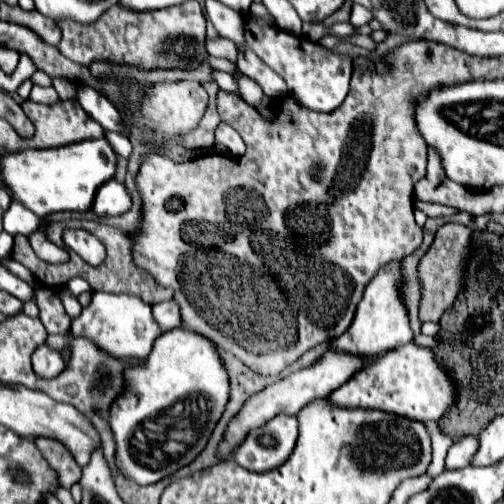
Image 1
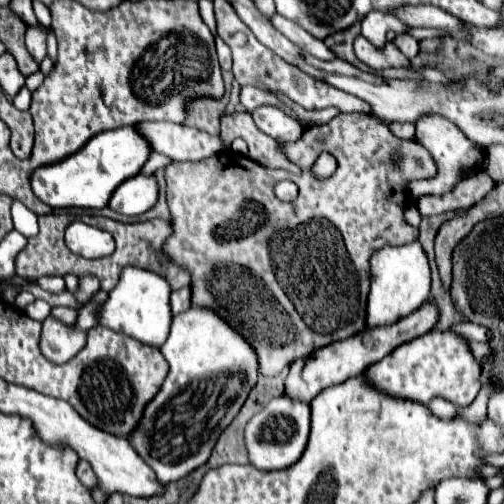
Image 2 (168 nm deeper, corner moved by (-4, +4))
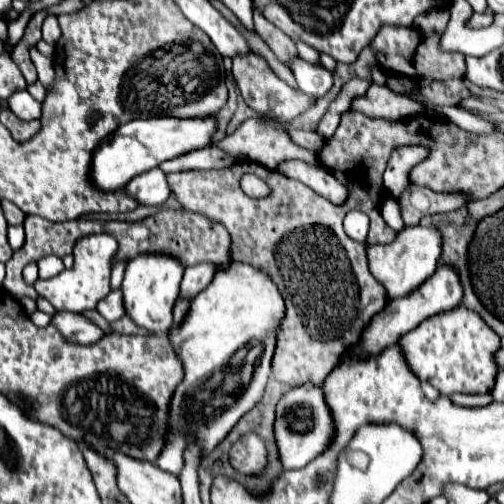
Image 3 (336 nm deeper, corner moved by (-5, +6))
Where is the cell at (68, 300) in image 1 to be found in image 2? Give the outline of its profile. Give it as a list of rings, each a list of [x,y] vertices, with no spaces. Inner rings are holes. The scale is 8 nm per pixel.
[[[49,276],[49,278],[39,278],[37,284],[43,288],[43,290],[49,290],[49,292],[63,292],[65,290],[65,282],[61,276]]]

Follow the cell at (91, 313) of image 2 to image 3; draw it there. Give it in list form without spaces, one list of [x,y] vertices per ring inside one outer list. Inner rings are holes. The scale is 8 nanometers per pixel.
[[[116,290],[116,292],[110,292],[106,298],[102,298],[96,306],[96,310],[108,320],[108,322],[114,322],[118,320],[120,316],[124,316],[124,310],[122,310],[122,292]]]

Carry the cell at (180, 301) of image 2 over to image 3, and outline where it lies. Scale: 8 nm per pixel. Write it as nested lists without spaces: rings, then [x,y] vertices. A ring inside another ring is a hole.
[[[208,262],[190,266],[190,270],[184,270],[184,278],[180,284],[180,298],[192,300],[198,292],[202,292],[212,282],[214,274],[216,274],[216,266]]]

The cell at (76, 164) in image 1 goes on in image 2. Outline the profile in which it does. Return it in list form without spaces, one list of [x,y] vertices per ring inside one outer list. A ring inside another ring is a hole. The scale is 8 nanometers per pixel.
[[[123,126],[115,130],[105,130],[93,136],[77,154],[51,164],[37,168],[31,186],[37,198],[41,198],[51,208],[105,208],[109,204],[115,188],[131,176],[137,176],[149,158],[149,142],[137,132],[135,126]]]

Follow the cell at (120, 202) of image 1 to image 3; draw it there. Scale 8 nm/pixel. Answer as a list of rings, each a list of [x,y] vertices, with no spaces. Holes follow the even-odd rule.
[[[160,168],[138,174],[134,182],[126,184],[126,194],[132,196],[142,206],[162,206],[170,194],[166,174]]]

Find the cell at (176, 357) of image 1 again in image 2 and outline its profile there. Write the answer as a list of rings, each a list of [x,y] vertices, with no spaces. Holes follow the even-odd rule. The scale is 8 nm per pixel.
[[[191,306],[189,310],[173,316],[171,332],[161,346],[161,352],[169,362],[169,374],[157,396],[147,404],[129,444],[155,470],[157,478],[167,484],[181,480],[189,472],[207,464],[211,450],[217,444],[217,438],[233,422],[249,392],[253,390],[253,384],[257,384],[259,368],[253,346],[241,334],[229,328],[229,324],[225,324],[225,320],[221,320],[221,316],[217,316],[217,312],[213,312],[211,308]]]

